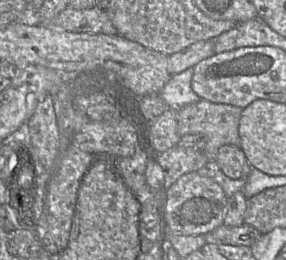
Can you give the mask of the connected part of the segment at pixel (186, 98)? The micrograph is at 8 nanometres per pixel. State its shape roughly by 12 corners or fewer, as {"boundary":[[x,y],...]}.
{"boundary":[[194,68],[172,75],[159,92],[169,109],[201,99],[191,87]]}

